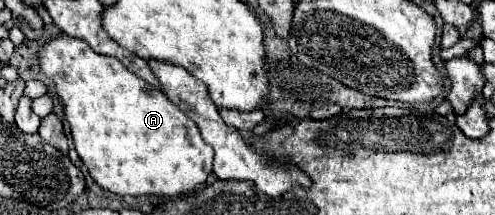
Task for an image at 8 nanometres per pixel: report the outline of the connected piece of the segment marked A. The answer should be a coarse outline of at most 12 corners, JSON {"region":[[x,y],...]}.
{"region":[[59,33],[39,47],[103,189],[175,197],[213,149],[159,89]]}

